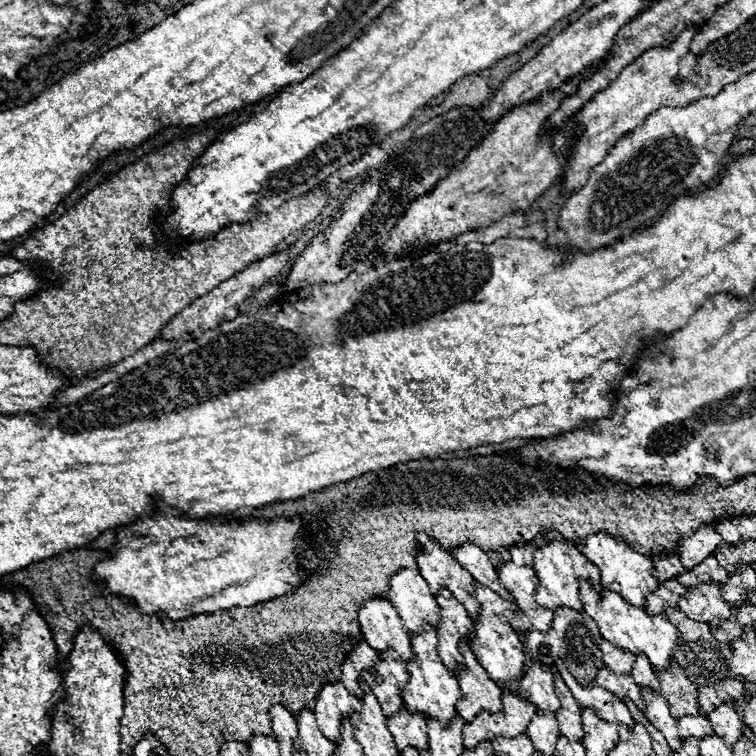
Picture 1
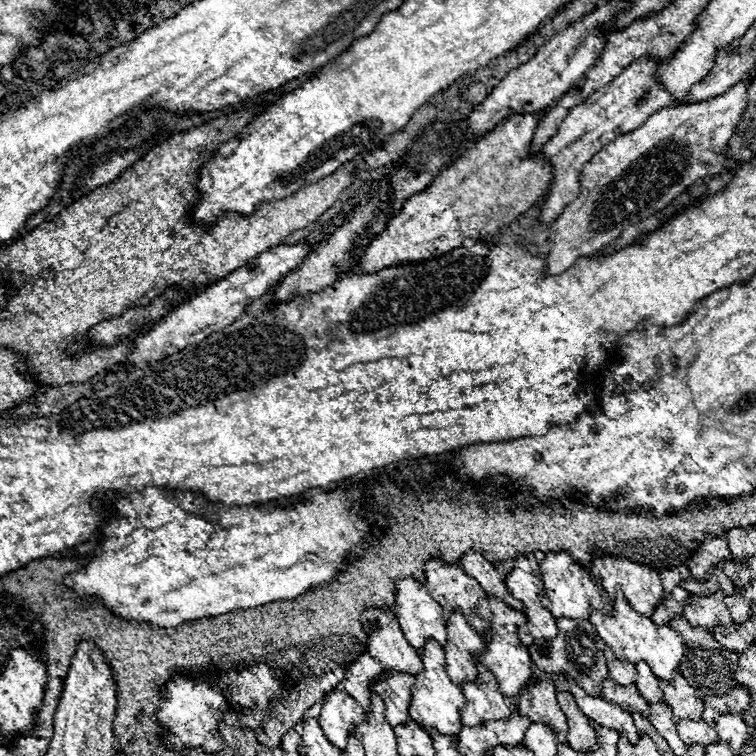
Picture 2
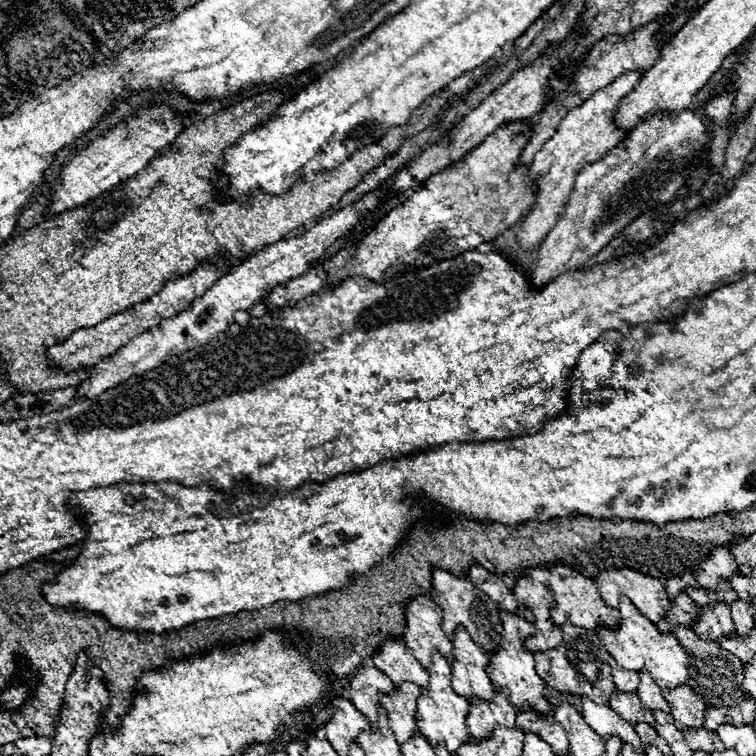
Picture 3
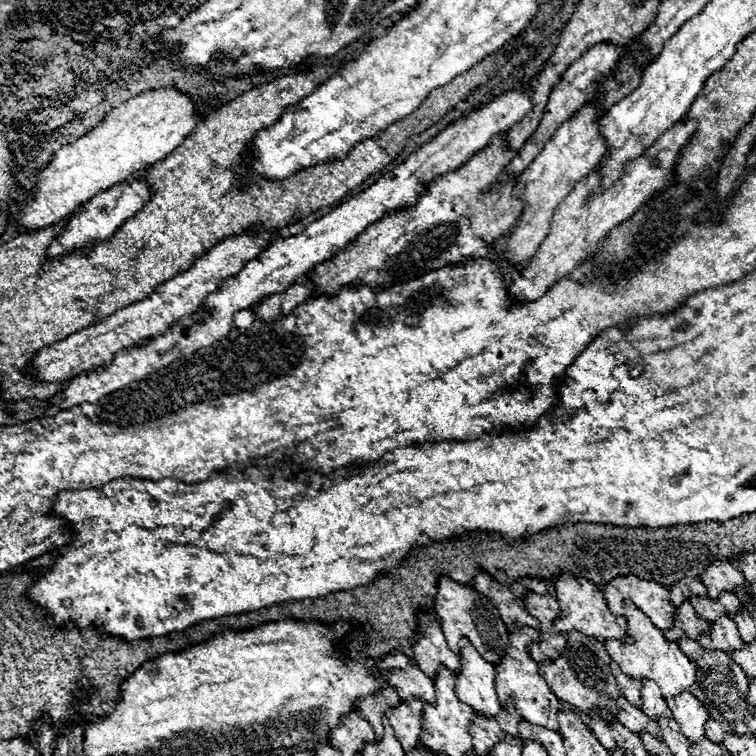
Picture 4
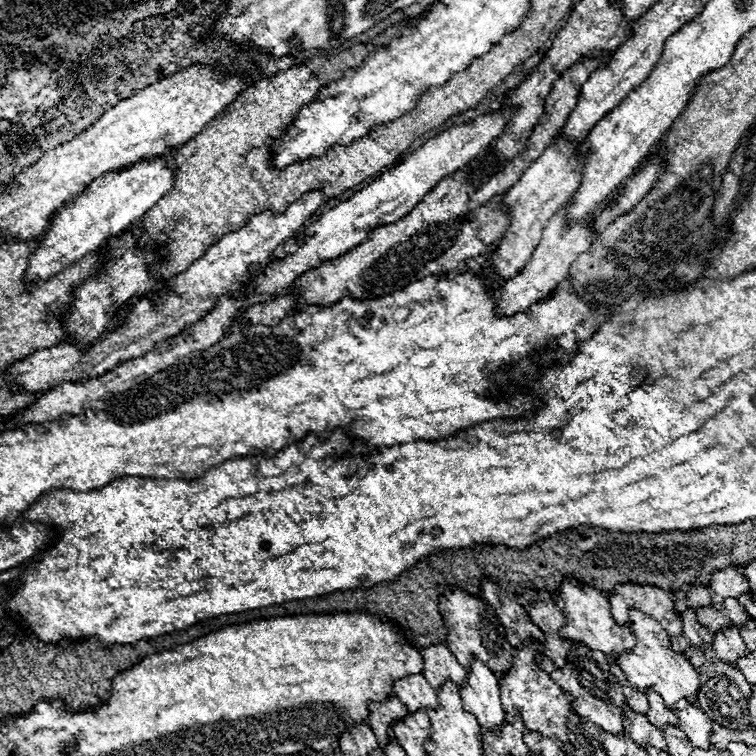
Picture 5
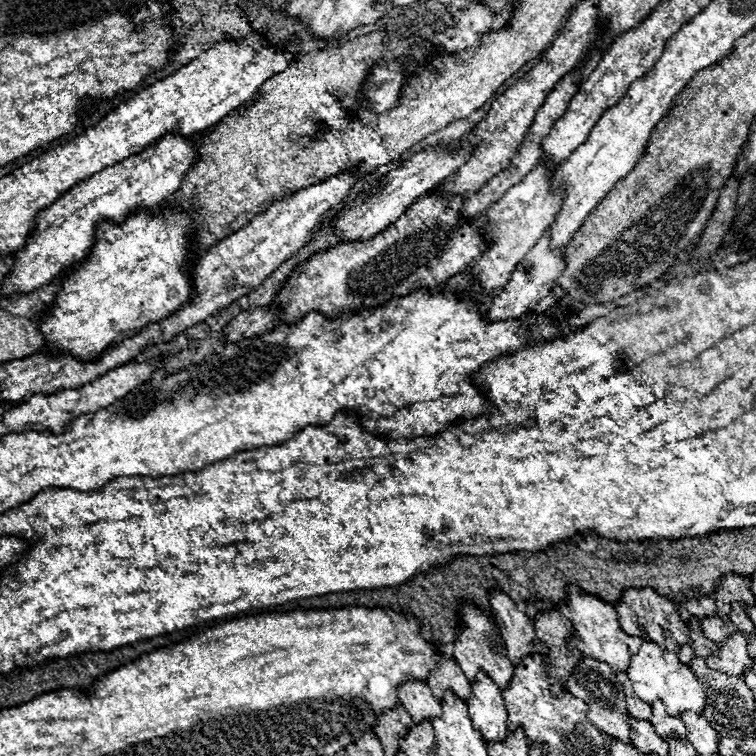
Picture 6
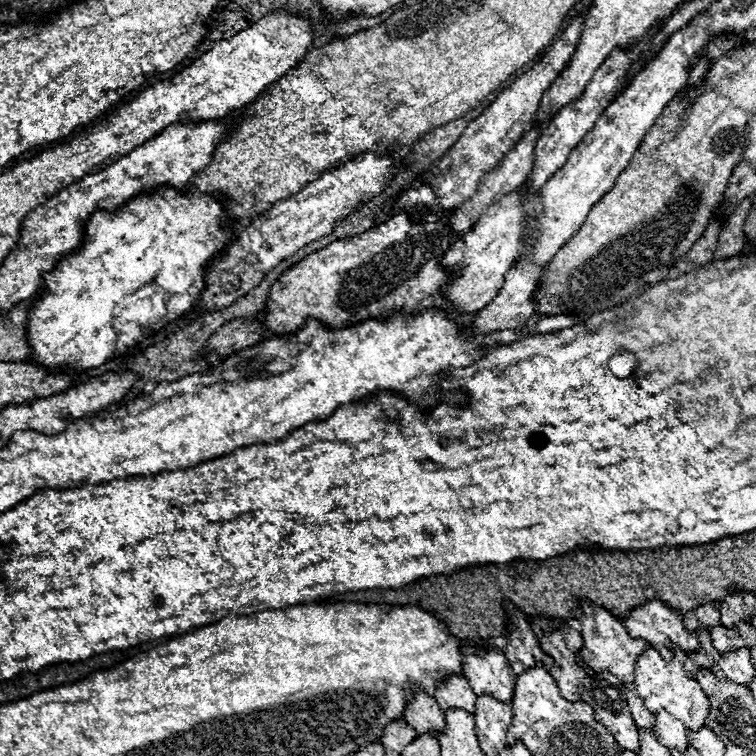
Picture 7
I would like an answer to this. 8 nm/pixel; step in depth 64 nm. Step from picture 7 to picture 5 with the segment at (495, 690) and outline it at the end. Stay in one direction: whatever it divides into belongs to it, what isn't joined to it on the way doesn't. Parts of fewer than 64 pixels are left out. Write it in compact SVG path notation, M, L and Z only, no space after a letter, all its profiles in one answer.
M448 590L446 594L440 596L440 612L444 616L446 628L448 628L448 648L456 656L456 660L464 666L466 672L470 672L472 660L482 660L494 676L500 680L512 666L512 648L506 640L502 624L498 624L498 618L490 604L486 600L474 598L462 590Z

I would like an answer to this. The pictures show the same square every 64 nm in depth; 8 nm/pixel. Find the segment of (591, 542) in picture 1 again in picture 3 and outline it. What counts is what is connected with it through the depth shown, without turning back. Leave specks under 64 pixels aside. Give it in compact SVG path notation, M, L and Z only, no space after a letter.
M630 568L600 572L596 576L598 590L602 594L602 600L610 608L620 608L618 598L620 594L628 596L632 604L654 624L660 624L666 612L672 608L666 588L660 580L654 580L650 576L642 576Z

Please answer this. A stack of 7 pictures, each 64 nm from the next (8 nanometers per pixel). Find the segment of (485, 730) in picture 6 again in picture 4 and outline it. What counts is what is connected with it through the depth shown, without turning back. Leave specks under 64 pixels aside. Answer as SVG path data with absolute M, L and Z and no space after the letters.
M462 642L462 672L456 676L456 694L472 710L486 718L500 712L500 702L494 690L496 670L468 642Z

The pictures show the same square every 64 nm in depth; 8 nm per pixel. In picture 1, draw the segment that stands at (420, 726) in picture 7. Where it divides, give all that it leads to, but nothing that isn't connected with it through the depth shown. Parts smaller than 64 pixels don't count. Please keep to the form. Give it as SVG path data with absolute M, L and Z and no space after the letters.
M386 598L368 600L358 610L358 620L364 640L374 652L382 654L384 650L394 650L404 662L408 662L414 656L410 636L402 628L400 616L390 604L390 600Z

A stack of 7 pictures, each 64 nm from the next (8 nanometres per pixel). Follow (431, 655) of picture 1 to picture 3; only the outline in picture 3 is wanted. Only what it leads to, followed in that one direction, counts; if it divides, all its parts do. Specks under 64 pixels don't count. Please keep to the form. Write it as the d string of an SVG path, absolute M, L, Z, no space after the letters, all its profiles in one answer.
M434 652L432 656L432 664L430 664L430 690L422 692L418 696L418 712L416 712L416 726L418 732L422 736L426 736L426 740L430 740L432 746L436 746L438 742L444 742L450 754L456 754L456 750L460 748L460 744L466 742L468 738L468 728L466 728L466 716L470 712L470 702L462 696L458 696L452 688L452 680L450 680L450 664Z

